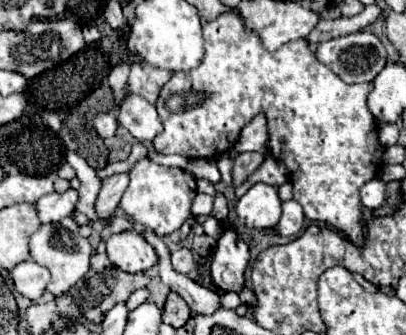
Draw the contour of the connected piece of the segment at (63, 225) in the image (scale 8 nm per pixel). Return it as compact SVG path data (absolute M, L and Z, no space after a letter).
M69 217L69 219L61 219L61 223L45 223L41 225L29 241L29 257L47 267L51 273L51 281L47 283L47 291L53 295L61 295L65 291L69 291L79 279L85 277L87 269L89 269L89 259L91 259L91 245L85 237L79 235L79 227L77 223Z

